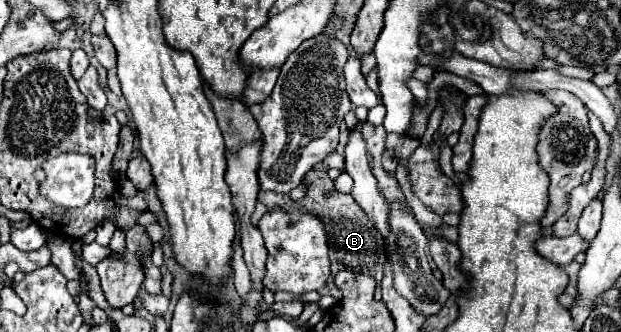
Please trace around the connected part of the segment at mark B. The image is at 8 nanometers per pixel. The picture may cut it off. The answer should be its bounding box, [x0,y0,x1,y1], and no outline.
[258,169,386,299]

